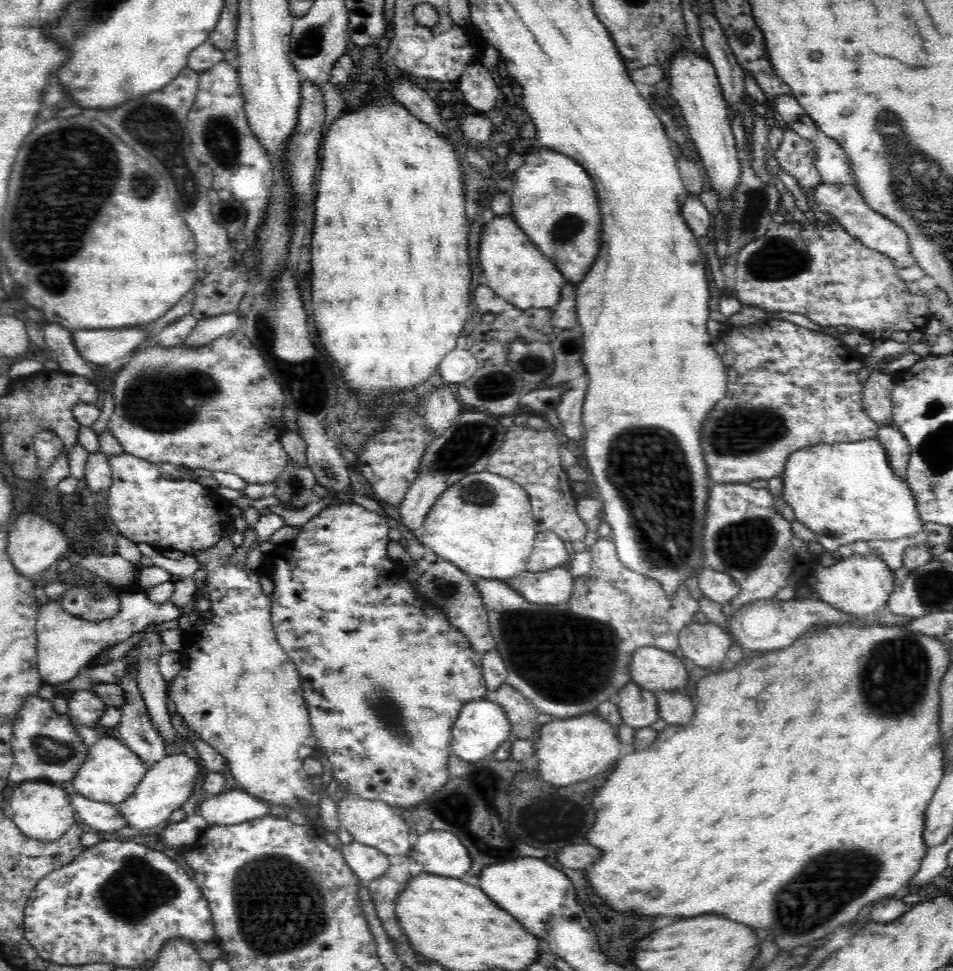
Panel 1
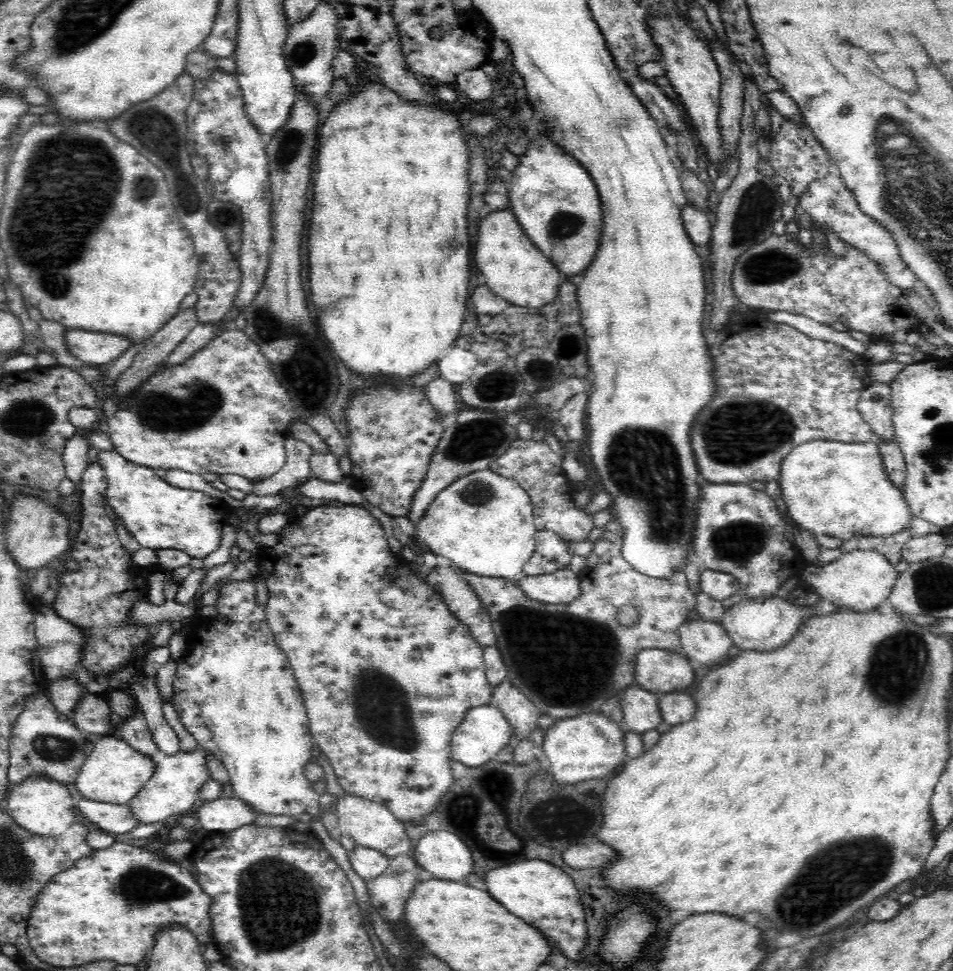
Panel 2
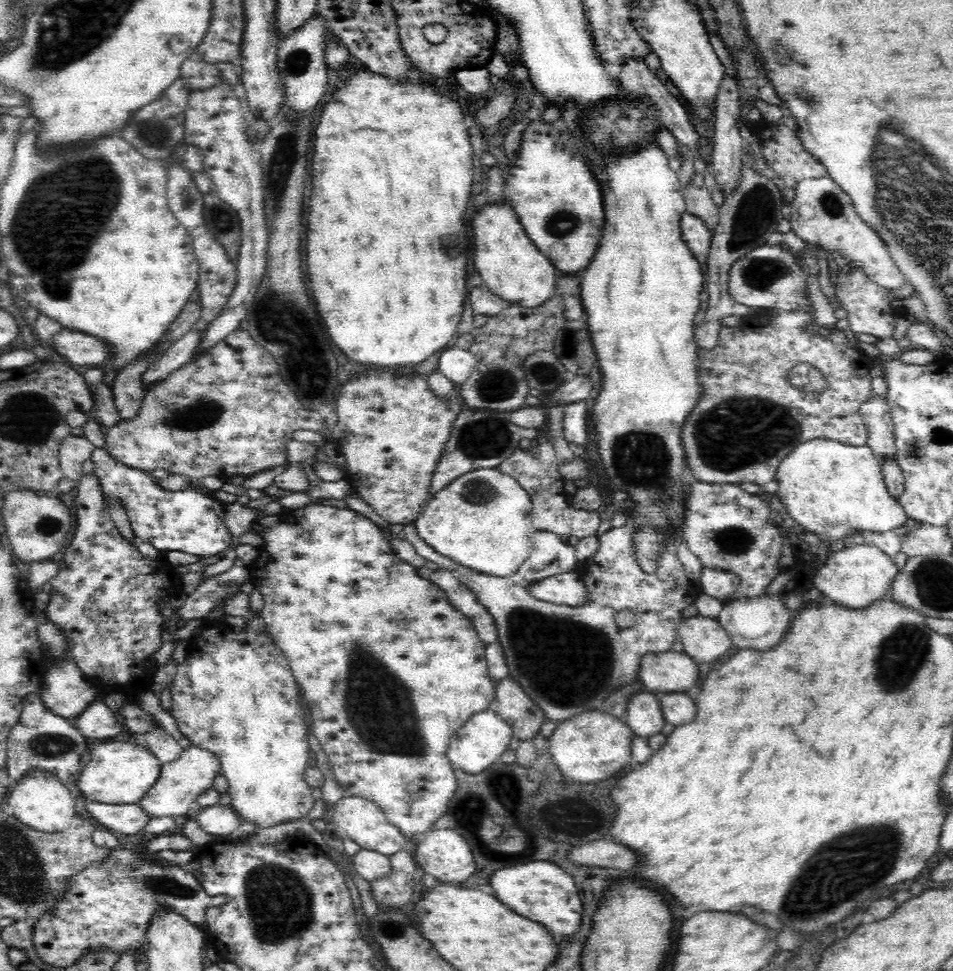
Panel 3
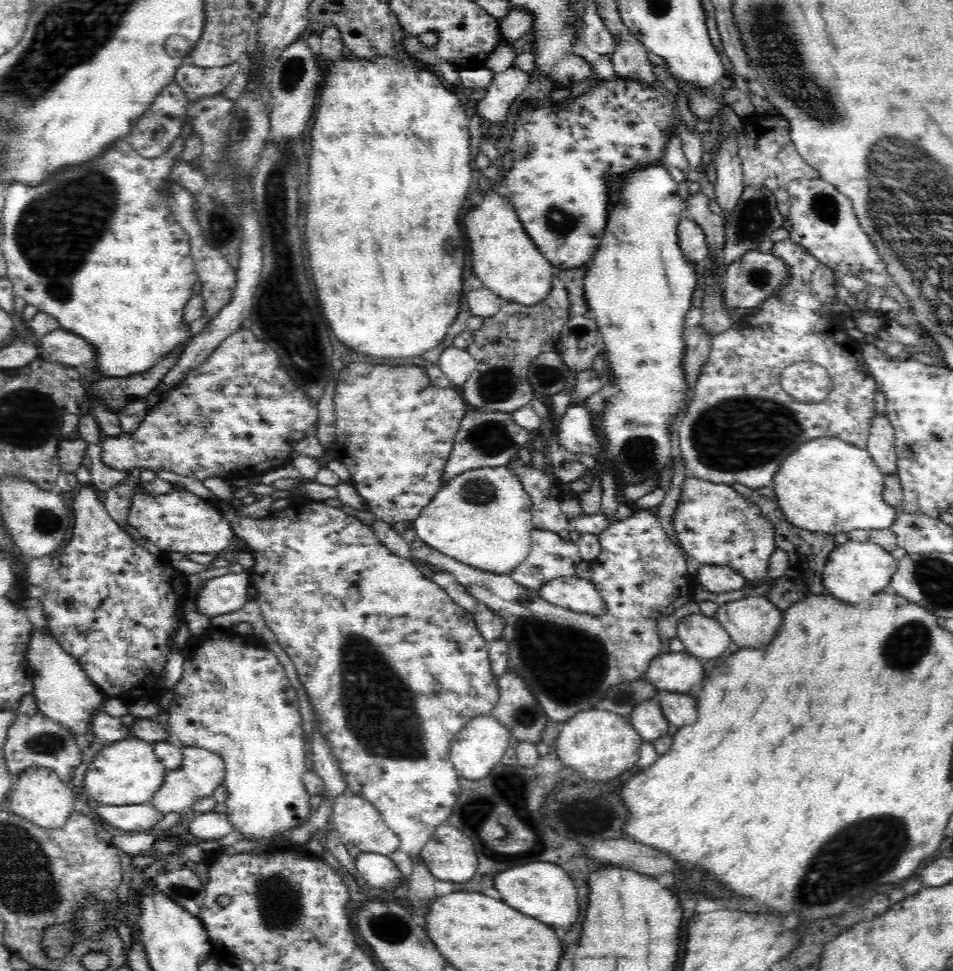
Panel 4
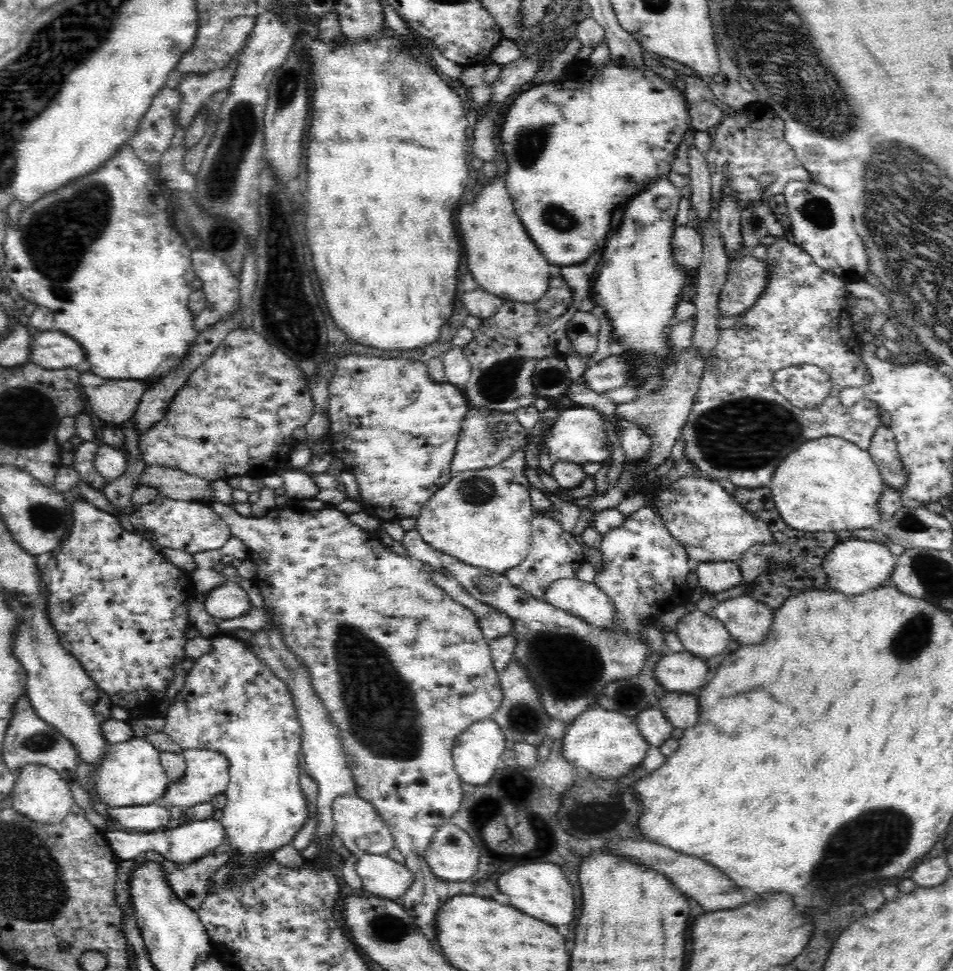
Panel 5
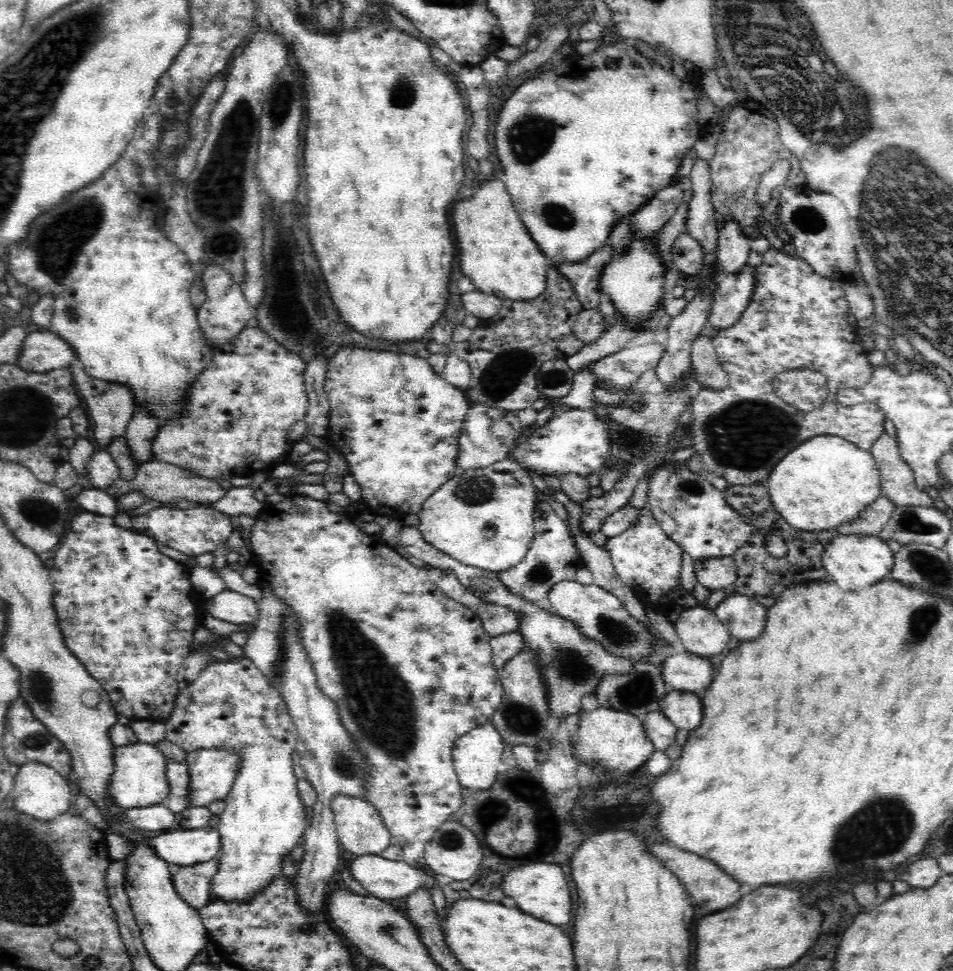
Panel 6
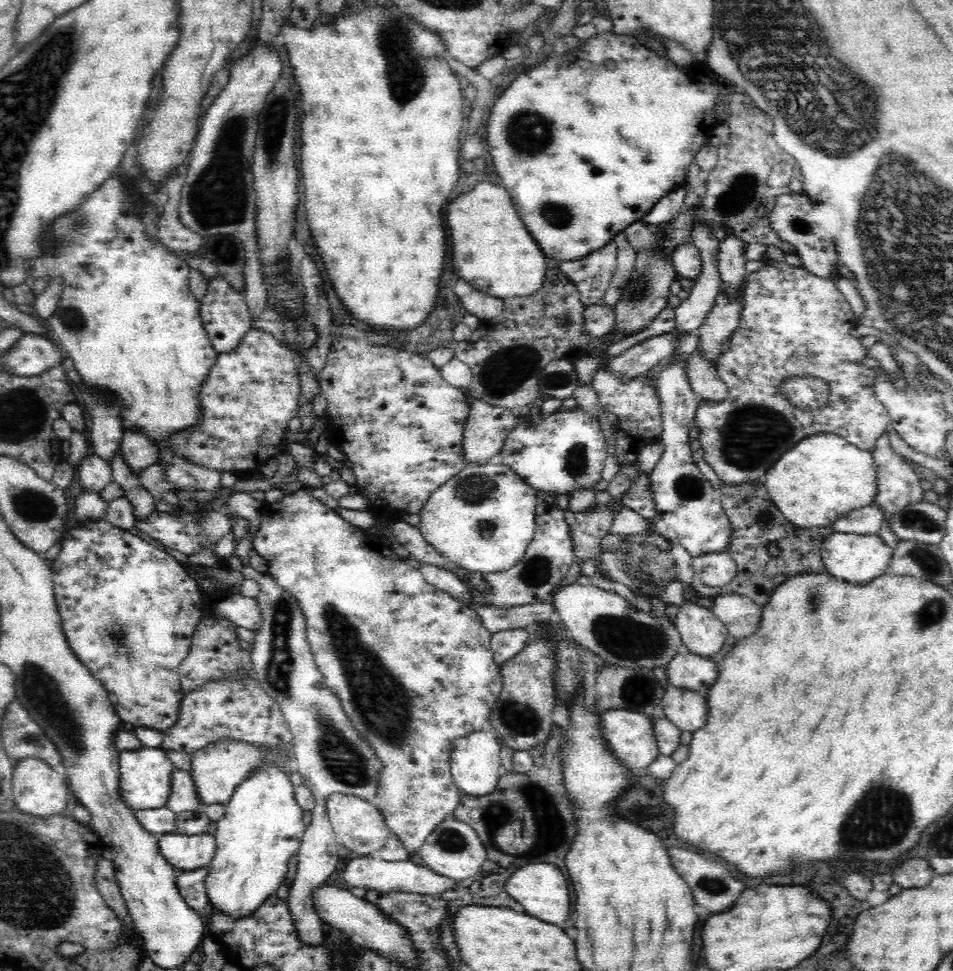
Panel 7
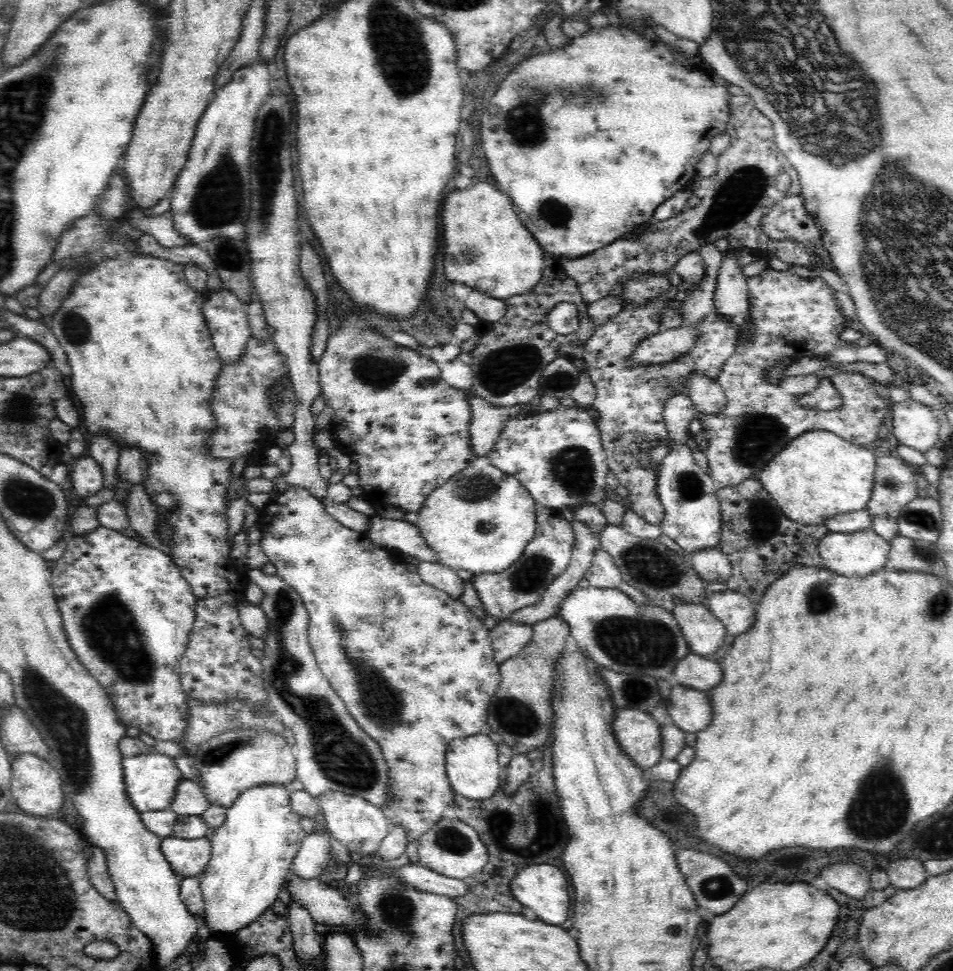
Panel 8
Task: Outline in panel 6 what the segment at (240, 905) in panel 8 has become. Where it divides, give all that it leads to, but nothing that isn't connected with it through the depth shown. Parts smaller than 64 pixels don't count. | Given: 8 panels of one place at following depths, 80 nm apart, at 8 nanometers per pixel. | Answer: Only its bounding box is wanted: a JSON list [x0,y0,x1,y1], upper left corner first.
[165,637,308,902]

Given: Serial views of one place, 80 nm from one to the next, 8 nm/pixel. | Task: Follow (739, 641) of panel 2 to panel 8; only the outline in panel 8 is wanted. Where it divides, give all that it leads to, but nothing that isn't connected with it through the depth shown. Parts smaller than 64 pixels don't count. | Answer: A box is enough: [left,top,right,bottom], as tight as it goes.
[707,590,755,637]

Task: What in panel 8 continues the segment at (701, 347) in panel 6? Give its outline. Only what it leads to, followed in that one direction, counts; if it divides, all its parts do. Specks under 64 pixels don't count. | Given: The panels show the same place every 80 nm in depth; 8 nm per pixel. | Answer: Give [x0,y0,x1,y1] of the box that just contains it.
[685,374,728,416]

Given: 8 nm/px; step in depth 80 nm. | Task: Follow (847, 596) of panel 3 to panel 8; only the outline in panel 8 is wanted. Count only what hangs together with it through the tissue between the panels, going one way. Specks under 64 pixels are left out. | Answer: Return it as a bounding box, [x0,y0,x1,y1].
[820,530,890,576]

